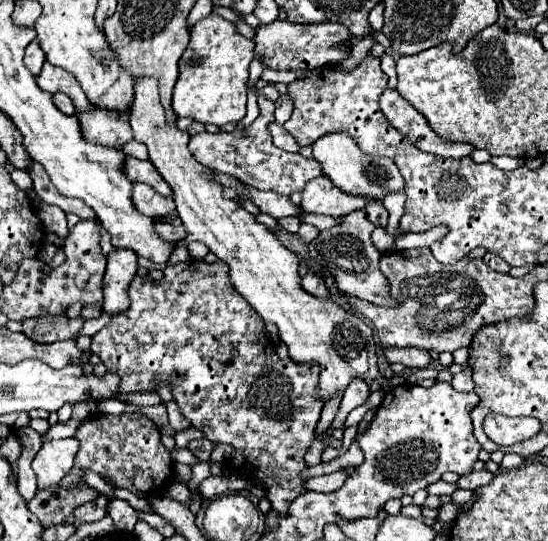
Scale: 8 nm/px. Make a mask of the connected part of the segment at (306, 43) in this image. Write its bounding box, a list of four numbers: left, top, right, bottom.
[254,22,352,70]

